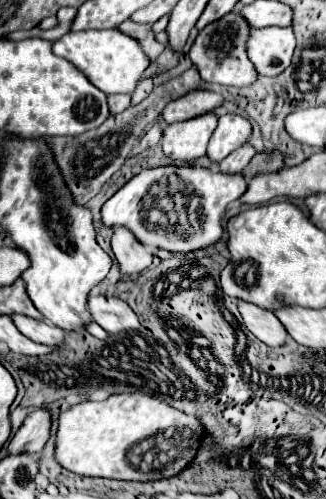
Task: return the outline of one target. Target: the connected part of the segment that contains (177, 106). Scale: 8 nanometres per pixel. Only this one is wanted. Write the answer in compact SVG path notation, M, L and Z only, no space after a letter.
M193 91L183 95L177 101L171 101L165 111L163 111L163 119L165 123L179 123L179 121L187 121L205 113L213 113L217 107L223 105L223 95L213 93L213 91Z

